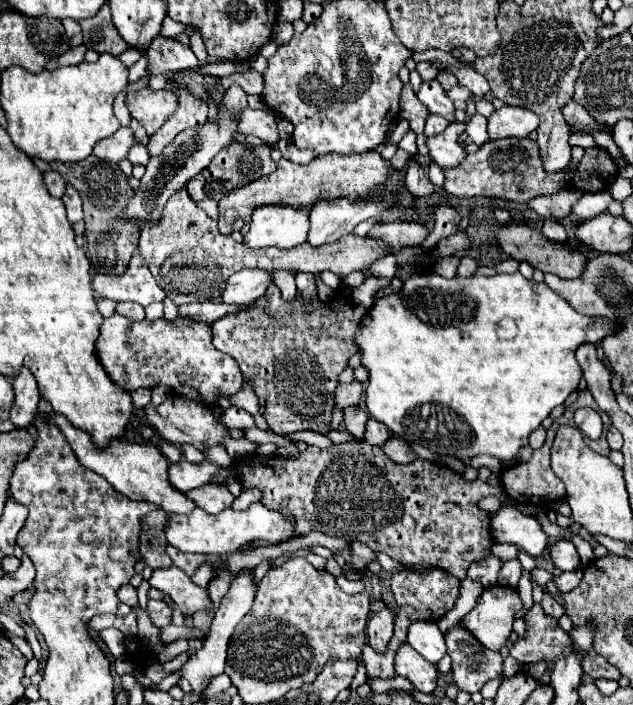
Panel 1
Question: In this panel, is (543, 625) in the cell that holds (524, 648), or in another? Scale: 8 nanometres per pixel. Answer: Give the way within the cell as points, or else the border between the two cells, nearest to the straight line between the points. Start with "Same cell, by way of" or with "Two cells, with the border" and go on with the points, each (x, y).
Same cell, by way of (536, 638)

